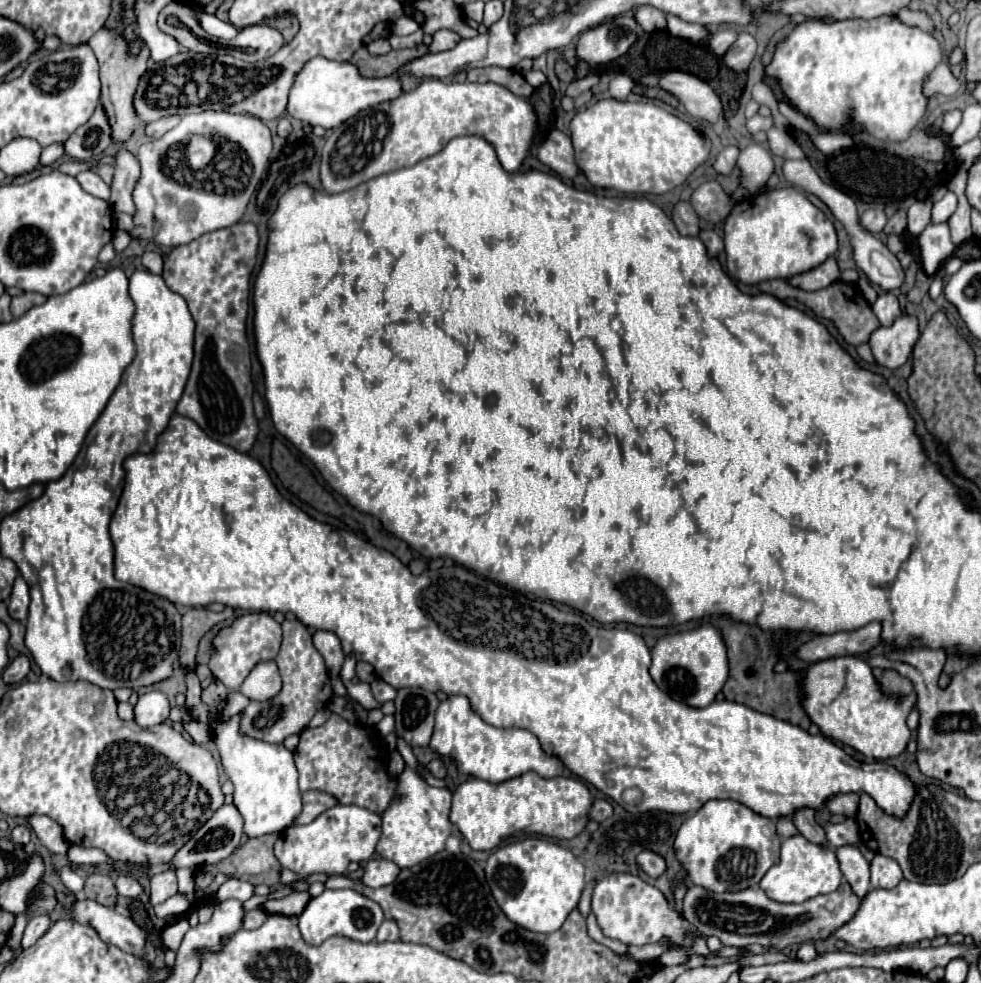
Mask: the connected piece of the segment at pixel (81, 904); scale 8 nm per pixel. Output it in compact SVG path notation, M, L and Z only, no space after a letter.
M83 898L69 908L69 914L77 922L93 926L103 942L113 944L123 952L135 954L139 958L145 956L145 932L131 918L117 914L113 908Z

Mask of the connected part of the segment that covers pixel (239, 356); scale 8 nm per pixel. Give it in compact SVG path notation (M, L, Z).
M251 222L235 224L223 230L203 234L201 238L189 244L173 248L171 254L165 258L165 270L163 270L165 284L187 300L189 312L197 324L195 360L193 360L193 368L189 374L185 392L181 400L177 402L177 412L181 416L195 420L209 438L215 438L217 442L223 442L239 452L249 452L259 434L257 418L253 414L253 400L251 400L253 396L251 356L249 356L249 342L245 334L245 320L249 310L249 276L255 266L257 244L259 244L259 236L257 236L255 224Z

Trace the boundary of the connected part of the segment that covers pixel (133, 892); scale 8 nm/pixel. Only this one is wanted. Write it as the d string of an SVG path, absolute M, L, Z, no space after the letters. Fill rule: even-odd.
M119 876L115 886L117 886L117 892L121 896L127 896L127 898L137 898L143 892L141 884L135 878L131 878L131 876Z

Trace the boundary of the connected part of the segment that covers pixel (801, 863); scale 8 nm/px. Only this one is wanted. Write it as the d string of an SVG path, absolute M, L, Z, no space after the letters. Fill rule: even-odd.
M795 834L781 842L779 864L775 864L767 870L767 874L763 876L759 886L771 900L789 904L789 902L805 902L817 894L827 894L827 892L837 890L841 884L841 876L843 874L839 870L837 856L831 848L827 848L823 844L813 844L807 838L803 838L801 834Z

